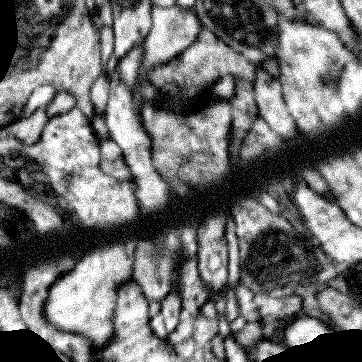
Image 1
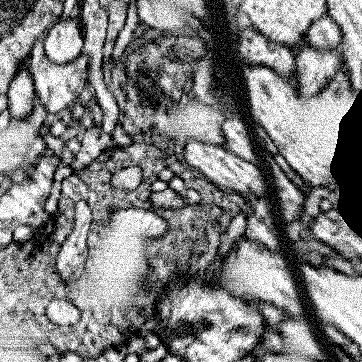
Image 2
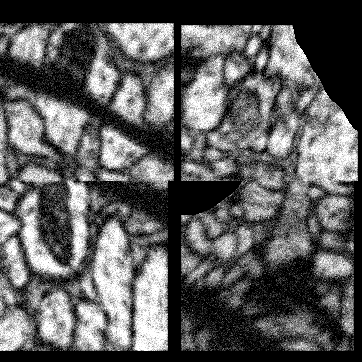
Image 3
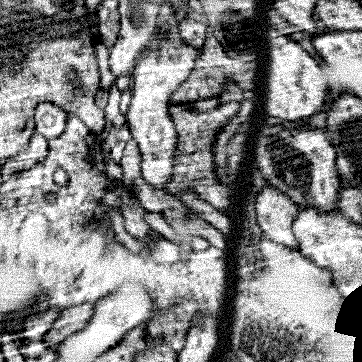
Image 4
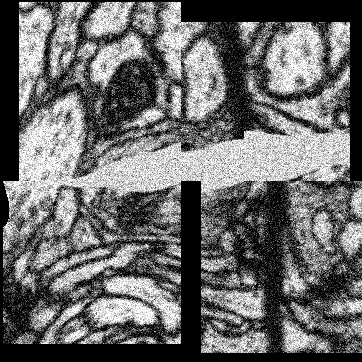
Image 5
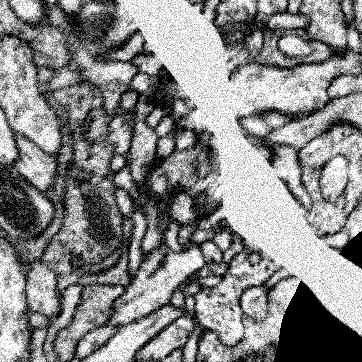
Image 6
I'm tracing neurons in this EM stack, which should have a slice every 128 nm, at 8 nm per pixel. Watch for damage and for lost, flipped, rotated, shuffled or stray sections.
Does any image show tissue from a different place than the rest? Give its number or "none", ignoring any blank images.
none

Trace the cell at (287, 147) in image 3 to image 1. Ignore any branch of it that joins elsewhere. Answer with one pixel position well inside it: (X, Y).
(268, 92)

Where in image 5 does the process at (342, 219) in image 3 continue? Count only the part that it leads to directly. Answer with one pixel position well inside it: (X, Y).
(143, 287)

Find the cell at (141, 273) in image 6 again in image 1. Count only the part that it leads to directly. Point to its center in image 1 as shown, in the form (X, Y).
(171, 30)

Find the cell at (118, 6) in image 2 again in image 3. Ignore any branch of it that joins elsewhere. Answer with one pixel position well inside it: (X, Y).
(248, 114)

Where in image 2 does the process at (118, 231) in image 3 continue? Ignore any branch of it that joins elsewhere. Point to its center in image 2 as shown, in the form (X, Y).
(270, 276)

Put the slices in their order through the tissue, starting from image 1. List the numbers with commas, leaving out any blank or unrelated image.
1, 4, 6, 5, 2, 3

